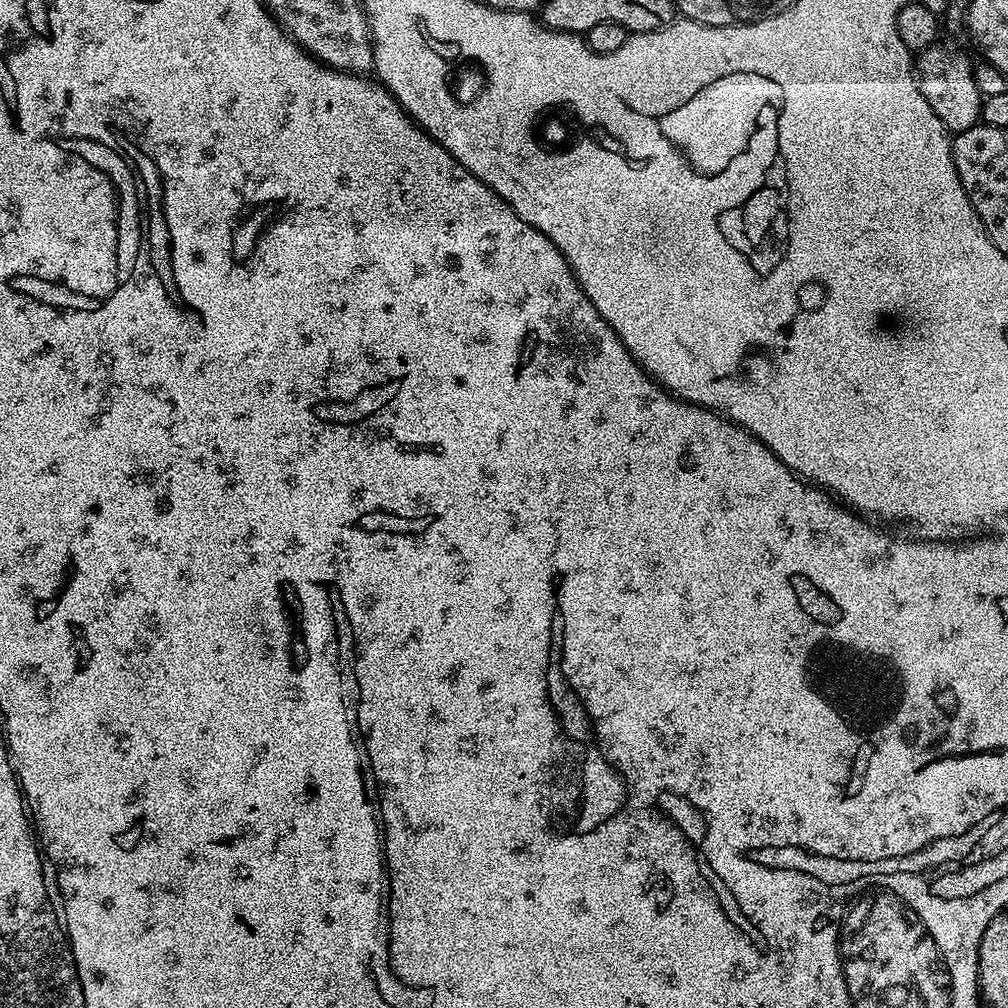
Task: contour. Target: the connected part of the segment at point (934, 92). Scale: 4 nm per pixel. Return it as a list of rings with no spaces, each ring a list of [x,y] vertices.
[[[937,42],[925,52],[919,53],[914,60],[916,79],[920,82],[920,89],[930,102],[930,110],[942,118],[949,133],[965,132],[981,123],[980,106],[982,97],[978,86],[974,86],[973,61],[968,61],[964,52],[956,48],[947,48],[943,42]]]

